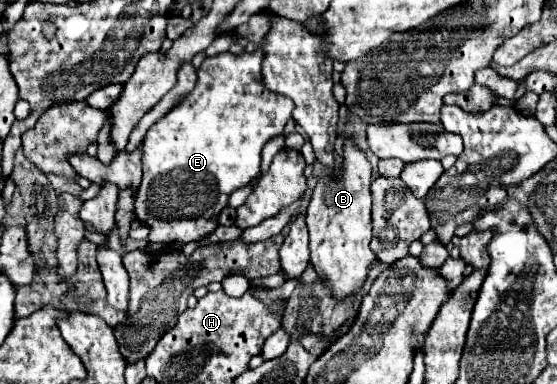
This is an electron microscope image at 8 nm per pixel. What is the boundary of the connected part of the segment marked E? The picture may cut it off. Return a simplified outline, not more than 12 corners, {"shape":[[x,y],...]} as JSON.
{"shape":[[263,50],[207,56],[147,130],[151,242],[217,228],[293,118]]}

